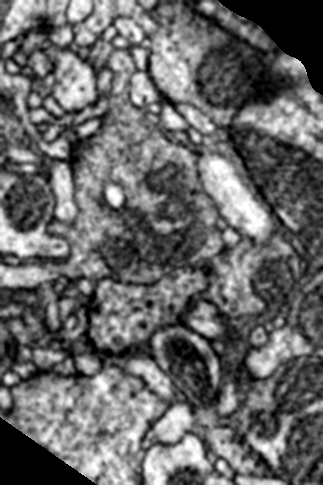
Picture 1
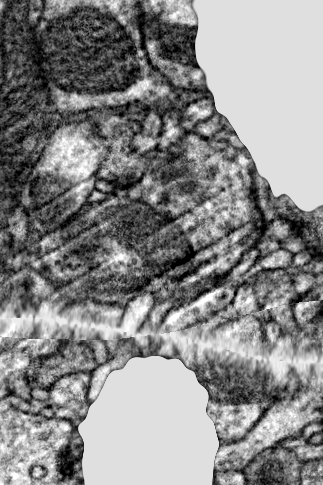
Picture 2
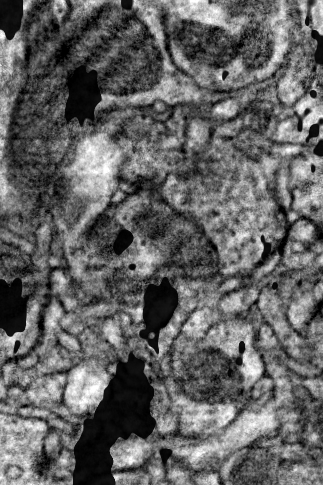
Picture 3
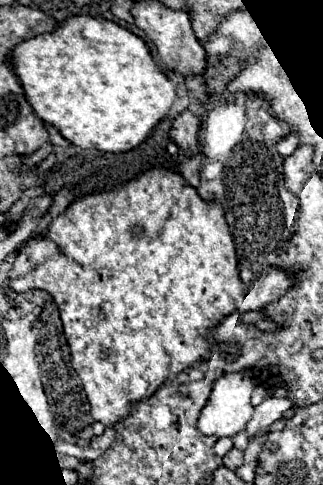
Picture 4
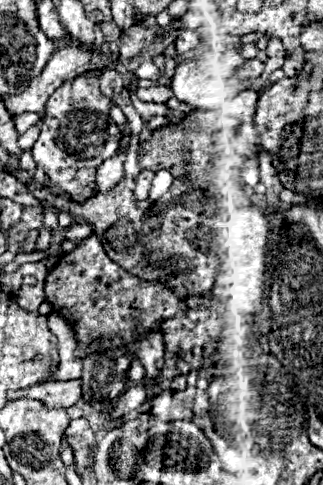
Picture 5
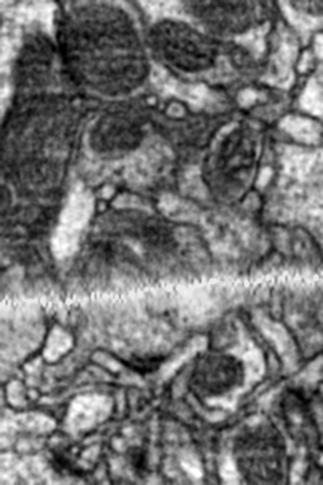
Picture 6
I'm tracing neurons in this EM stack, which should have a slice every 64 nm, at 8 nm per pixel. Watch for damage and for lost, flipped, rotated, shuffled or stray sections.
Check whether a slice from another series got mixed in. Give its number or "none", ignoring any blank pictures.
4

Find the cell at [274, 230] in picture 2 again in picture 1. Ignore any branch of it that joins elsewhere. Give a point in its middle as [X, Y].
[86, 365]

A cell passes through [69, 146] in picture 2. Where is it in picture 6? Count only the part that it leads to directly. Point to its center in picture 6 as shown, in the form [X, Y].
[73, 227]

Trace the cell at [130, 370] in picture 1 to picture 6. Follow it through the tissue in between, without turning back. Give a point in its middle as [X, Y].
[266, 173]

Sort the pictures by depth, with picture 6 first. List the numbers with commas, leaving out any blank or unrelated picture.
6, 1, 5, 3, 2

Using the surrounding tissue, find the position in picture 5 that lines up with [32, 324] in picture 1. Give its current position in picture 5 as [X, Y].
[12, 229]

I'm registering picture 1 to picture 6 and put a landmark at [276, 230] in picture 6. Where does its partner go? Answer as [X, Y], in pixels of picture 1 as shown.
[102, 352]

